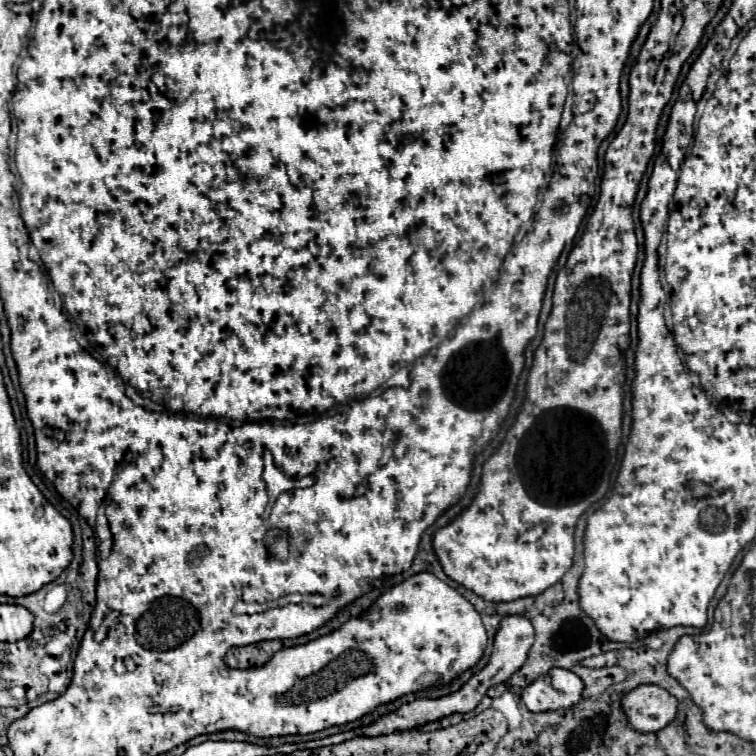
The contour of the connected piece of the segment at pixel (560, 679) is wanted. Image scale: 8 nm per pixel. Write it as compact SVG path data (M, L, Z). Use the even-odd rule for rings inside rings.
M550 669L548 675L538 677L530 683L522 701L530 711L558 711L570 709L580 701L584 683L582 679L568 669Z

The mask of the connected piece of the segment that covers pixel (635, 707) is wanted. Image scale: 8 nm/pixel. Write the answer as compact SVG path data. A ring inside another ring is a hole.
M638 685L622 697L622 711L632 729L656 733L676 717L676 699L658 685Z

